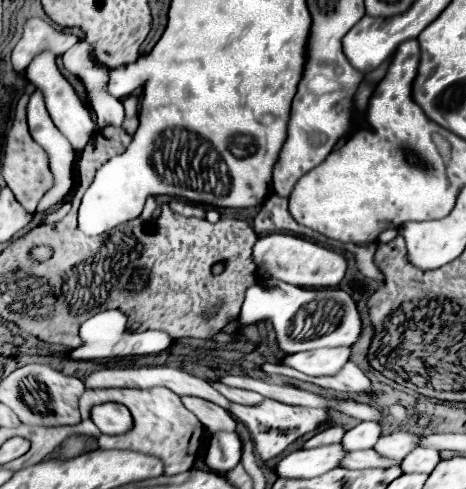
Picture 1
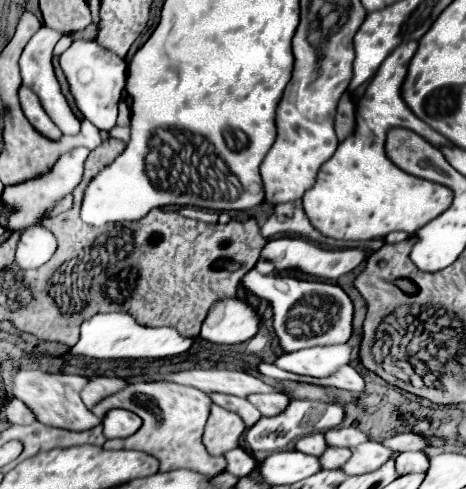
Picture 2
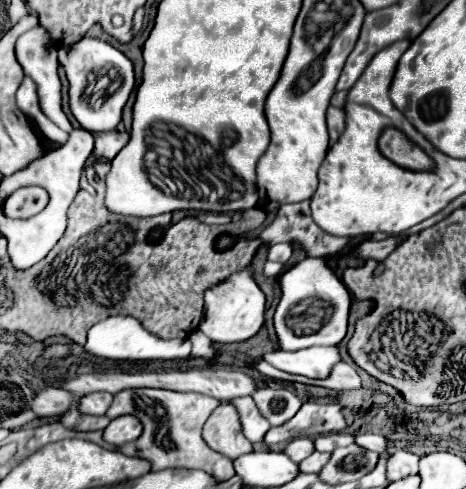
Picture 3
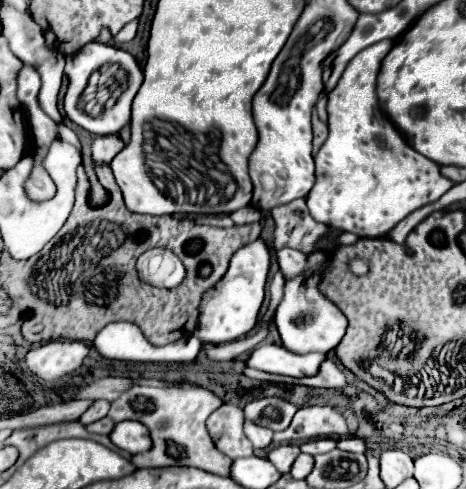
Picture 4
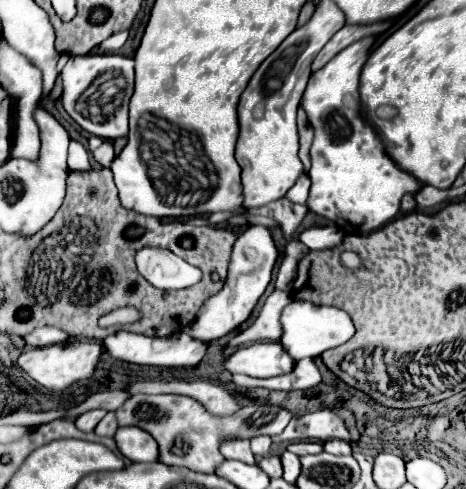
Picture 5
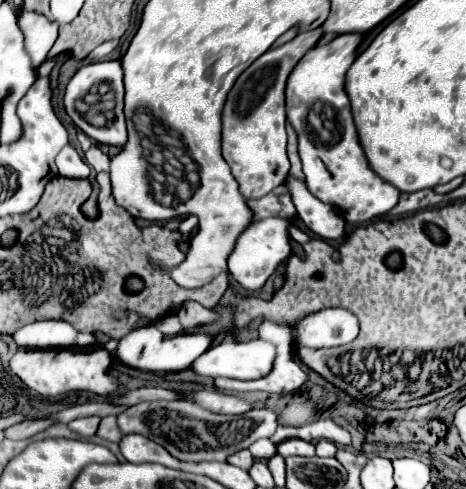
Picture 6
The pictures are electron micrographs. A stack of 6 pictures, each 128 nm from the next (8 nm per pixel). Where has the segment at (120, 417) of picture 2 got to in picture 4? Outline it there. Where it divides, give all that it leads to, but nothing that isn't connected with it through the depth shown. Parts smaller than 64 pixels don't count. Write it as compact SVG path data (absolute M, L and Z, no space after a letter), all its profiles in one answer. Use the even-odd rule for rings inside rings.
M124 420L114 424L112 432L110 432L110 440L120 448L126 450L130 454L138 454L150 448L150 434L148 428L140 422L132 422L132 420Z

